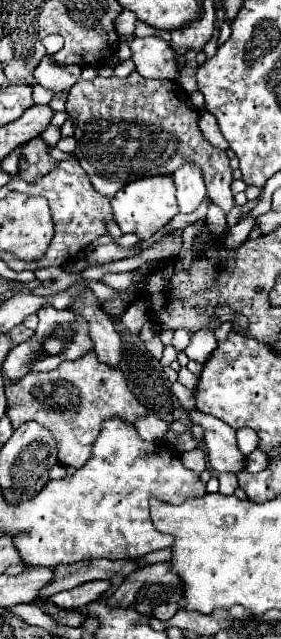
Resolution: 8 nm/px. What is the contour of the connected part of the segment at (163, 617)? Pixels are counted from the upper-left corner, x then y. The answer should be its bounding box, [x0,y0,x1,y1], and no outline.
[153,603,179,621]

